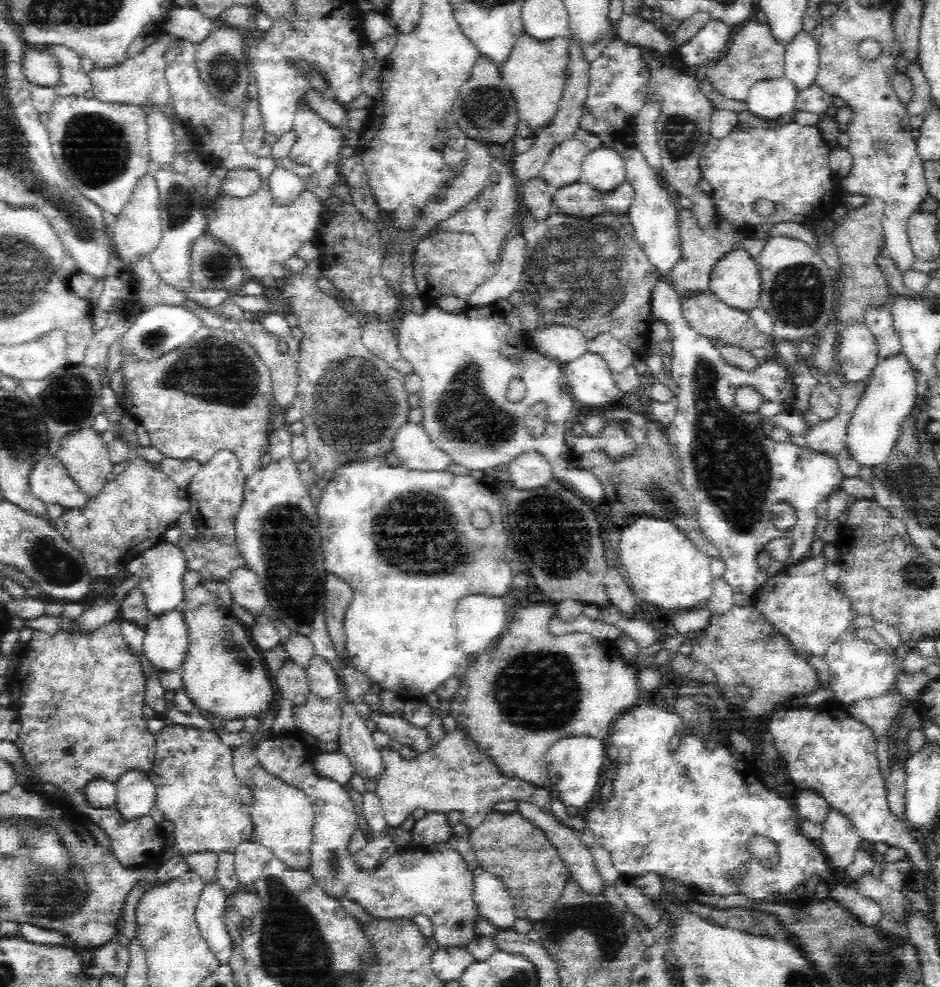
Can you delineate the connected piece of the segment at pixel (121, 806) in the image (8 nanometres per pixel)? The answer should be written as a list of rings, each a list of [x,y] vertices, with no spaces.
[[[130,770],[116,780],[116,788],[118,798],[114,806],[126,820],[144,818],[156,806],[156,784],[148,772]]]

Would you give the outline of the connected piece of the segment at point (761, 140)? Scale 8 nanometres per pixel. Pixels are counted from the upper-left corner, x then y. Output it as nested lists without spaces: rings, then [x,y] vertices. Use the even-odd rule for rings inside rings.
[[[786,124],[776,130],[734,128],[728,138],[710,140],[702,154],[700,168],[704,180],[712,186],[714,210],[722,222],[736,228],[826,218],[836,206],[836,186],[830,176],[830,148],[818,126]],[[758,200],[774,202],[772,216],[758,216],[754,206]]]

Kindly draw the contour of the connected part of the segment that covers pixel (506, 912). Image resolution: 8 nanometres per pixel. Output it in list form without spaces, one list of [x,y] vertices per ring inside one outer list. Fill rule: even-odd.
[[[476,870],[474,878],[476,878],[478,916],[484,916],[488,922],[500,928],[500,932],[512,932],[518,914],[506,888],[500,884],[498,878],[482,870]]]

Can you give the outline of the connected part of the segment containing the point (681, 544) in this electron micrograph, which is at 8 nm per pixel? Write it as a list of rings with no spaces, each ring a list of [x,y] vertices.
[[[638,518],[624,526],[620,532],[618,554],[622,564],[620,570],[636,600],[644,600],[650,606],[658,606],[668,612],[682,612],[706,606],[712,598],[712,560],[666,520]]]

